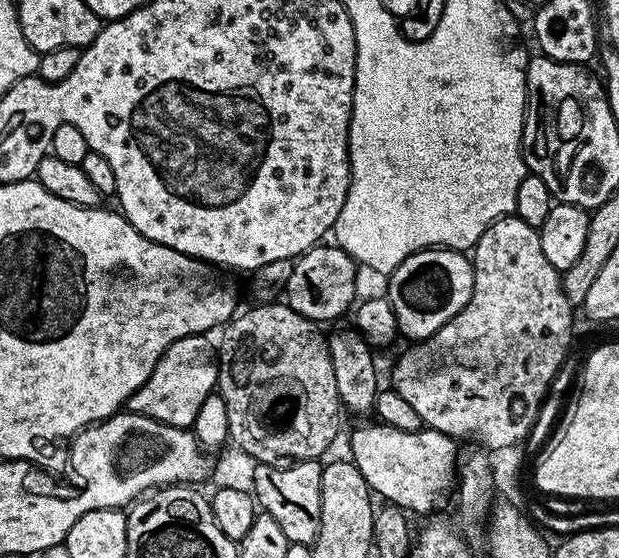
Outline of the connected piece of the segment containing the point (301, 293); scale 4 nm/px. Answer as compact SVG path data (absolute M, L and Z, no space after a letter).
M331 242L320 243L295 260L293 274L289 274L285 303L310 320L335 320L347 307L350 309L356 303L355 271L355 259L345 249Z

